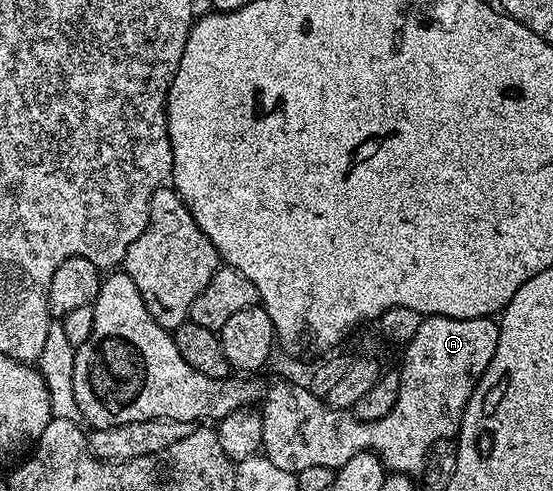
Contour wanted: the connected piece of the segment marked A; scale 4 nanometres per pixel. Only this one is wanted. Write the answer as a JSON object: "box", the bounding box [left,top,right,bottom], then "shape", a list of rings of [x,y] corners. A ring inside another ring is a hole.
{"box":[260,317,499,475],"shape":[[[426,317],[422,320],[420,331],[416,331],[416,335],[412,335],[412,339],[404,345],[406,354],[402,357],[402,370],[398,373],[398,398],[387,411],[386,417],[379,421],[357,421],[353,412],[332,408],[310,388],[296,386],[288,380],[275,379],[270,390],[263,395],[260,406],[264,456],[276,463],[280,471],[296,475],[304,471],[304,467],[328,467],[337,471],[344,463],[348,463],[348,459],[352,459],[352,455],[369,451],[377,453],[387,470],[417,475],[425,467],[434,445],[440,444],[445,437],[457,438],[468,399],[484,375],[488,363],[492,363],[498,342],[498,327],[499,322],[494,317]]]}

